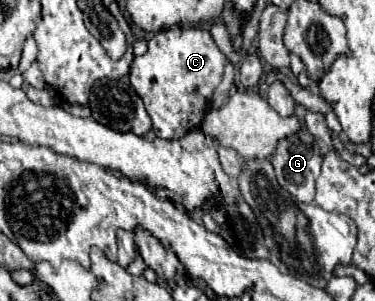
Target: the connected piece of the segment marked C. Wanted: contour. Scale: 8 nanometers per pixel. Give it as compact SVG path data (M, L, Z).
M173 27L167 31L159 31L147 41L147 45L147 53L135 57L131 63L131 73L129 73L131 85L137 89L139 97L145 103L145 109L153 121L155 135L161 139L181 139L191 129L195 131L201 127L205 111L209 111L213 91L217 89L217 85L223 79L223 67L225 67L227 59L215 45L209 31L201 29L201 27L187 27L187 29Z

